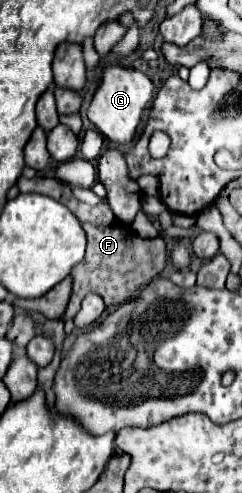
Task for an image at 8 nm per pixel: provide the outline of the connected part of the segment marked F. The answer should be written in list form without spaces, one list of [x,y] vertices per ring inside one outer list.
[[[20,178],[18,180],[18,188],[20,192],[38,192],[38,194],[46,194],[54,200],[58,200],[60,204],[64,204],[66,208],[70,208],[70,212],[74,212],[74,216],[80,220],[86,236],[88,236],[88,248],[86,248],[86,256],[84,260],[72,268],[70,276],[74,278],[74,290],[72,290],[72,298],[70,304],[66,308],[66,316],[74,318],[80,302],[86,294],[96,292],[104,298],[106,306],[118,306],[124,304],[128,300],[134,298],[134,294],[140,290],[140,286],[150,284],[166,266],[166,258],[168,258],[168,250],[162,238],[140,238],[130,226],[116,222],[110,206],[106,202],[98,204],[98,206],[90,206],[84,202],[78,202],[72,192],[70,186],[62,180],[56,178]]]

